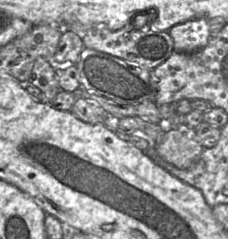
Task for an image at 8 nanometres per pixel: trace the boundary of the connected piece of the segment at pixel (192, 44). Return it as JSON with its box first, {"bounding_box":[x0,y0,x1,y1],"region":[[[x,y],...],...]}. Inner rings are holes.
{"bounding_box":[168,19,210,52],"region":[[[193,19],[176,24],[168,33],[176,52],[194,52],[206,46],[210,39],[206,19]]]}

